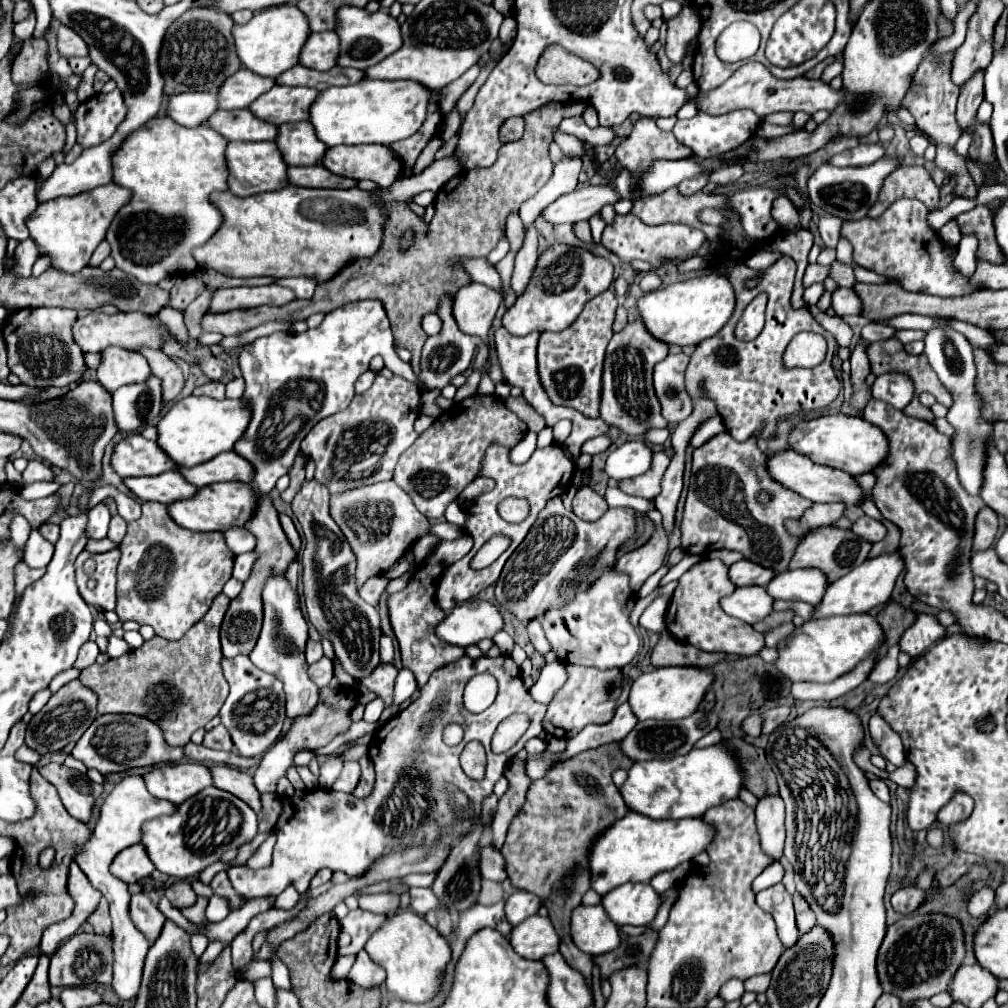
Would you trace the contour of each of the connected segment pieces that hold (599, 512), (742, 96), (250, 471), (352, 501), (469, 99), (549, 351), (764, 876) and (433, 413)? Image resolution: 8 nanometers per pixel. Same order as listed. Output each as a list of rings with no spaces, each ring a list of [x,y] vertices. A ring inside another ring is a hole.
[[[582,487],[578,489],[574,501],[572,501],[572,511],[584,519],[584,521],[596,521],[606,513],[608,505],[604,501],[604,497],[600,497],[592,487]]]
[[[748,61],[738,71],[734,71],[734,75],[722,87],[718,87],[716,91],[708,91],[704,95],[698,95],[696,97],[696,105],[698,105],[698,109],[706,109],[712,115],[728,113],[732,109],[750,107],[750,109],[756,111],[756,115],[760,115],[760,119],[764,119],[766,115],[776,113],[776,111],[790,111],[790,113],[804,111],[804,113],[810,113],[810,115],[820,111],[820,109],[834,111],[834,107],[836,107],[836,103],[840,99],[848,99],[848,101],[854,103],[854,99],[846,91],[842,91],[842,89],[840,91],[832,91],[828,87],[828,83],[812,81],[812,79],[806,79],[806,77],[780,81],[780,79],[774,79],[770,75],[770,71],[762,63]]]
[[[236,451],[218,455],[216,459],[212,459],[212,463],[202,463],[200,467],[192,467],[192,469],[178,467],[178,471],[184,473],[184,477],[192,481],[196,487],[208,487],[222,481],[252,483],[256,475],[254,465]]]
[[[380,481],[356,491],[346,491],[344,495],[330,497],[330,515],[338,523],[340,531],[348,539],[352,553],[356,555],[356,585],[358,589],[374,575],[386,573],[394,563],[398,563],[408,547],[420,537],[428,535],[430,521],[422,515],[410,495],[396,485],[396,481]]]
[[[474,83],[462,97],[460,97],[460,101],[456,103],[456,111],[460,113],[460,117],[462,117],[462,121],[464,121],[464,117],[466,117],[466,113],[468,113],[468,109],[472,107],[472,103],[474,103],[474,97],[476,97],[476,93],[478,93],[478,83]]]
[[[612,291],[600,293],[588,301],[580,319],[568,327],[568,331],[540,335],[538,343],[538,375],[540,383],[554,405],[564,405],[580,411],[584,417],[598,419],[602,403],[602,369],[604,353],[612,339],[612,321],[616,311],[616,295]]]
[[[770,863],[770,865],[754,879],[752,891],[758,893],[758,891],[762,891],[762,889],[768,889],[768,887],[780,883],[780,881],[782,881],[782,875],[784,875],[784,873],[782,873],[782,865],[780,865],[780,863]]]
[[[432,391],[432,393],[422,393],[420,400],[420,413],[424,415],[430,415],[432,419],[436,419],[442,409],[436,405],[436,399],[438,399],[440,391]]]

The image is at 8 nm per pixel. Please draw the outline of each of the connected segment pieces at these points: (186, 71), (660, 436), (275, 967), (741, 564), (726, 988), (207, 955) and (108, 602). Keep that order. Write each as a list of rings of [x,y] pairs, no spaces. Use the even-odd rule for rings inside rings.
[[[192,7],[176,23],[172,23],[166,41],[168,37],[176,37],[176,43],[164,43],[160,53],[160,71],[166,79],[164,93],[178,95],[184,91],[218,91],[224,79],[242,69],[232,27],[234,21],[230,15],[200,7]]]
[[[650,429],[645,438],[653,444],[663,444],[670,437],[670,431],[665,429]]]
[[[272,955],[270,961],[272,961],[272,981],[274,981],[274,985],[278,989],[282,989],[282,991],[290,991],[292,983],[290,983],[290,971],[288,971],[288,967],[276,955]]]
[[[742,559],[734,565],[730,565],[730,581],[736,587],[744,587],[744,585],[768,585],[774,579],[776,571],[762,567],[758,563],[752,563],[748,559]]]
[[[728,979],[724,985],[722,985],[722,989],[720,989],[720,993],[718,993],[724,1001],[734,1001],[734,999],[740,999],[742,995],[744,995],[744,981],[740,981],[740,979]]]
[[[210,943],[208,949],[204,951],[204,955],[200,957],[200,963],[204,963],[204,965],[206,965],[206,963],[212,963],[212,961],[220,955],[220,951],[222,951],[224,947],[226,947],[226,943]]]
[[[112,549],[108,553],[100,553],[100,555],[92,555],[92,559],[96,561],[96,571],[90,579],[96,581],[94,589],[88,589],[86,585],[86,573],[82,571],[82,563],[86,561],[86,551],[82,551],[76,557],[76,583],[80,589],[82,599],[88,605],[100,605],[106,611],[112,611],[116,607],[116,565],[120,559],[120,551]]]

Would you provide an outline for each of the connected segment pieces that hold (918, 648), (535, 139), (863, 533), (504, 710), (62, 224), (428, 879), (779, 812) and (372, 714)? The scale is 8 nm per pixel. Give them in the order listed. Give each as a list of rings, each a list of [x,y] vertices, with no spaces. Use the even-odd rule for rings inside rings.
[[[920,613],[918,619],[902,635],[900,651],[916,659],[926,649],[930,649],[934,643],[938,643],[942,637],[944,637],[944,627],[936,621],[936,617]]]
[[[581,101],[568,103],[547,103],[540,111],[526,115],[526,131],[522,139],[506,143],[500,147],[498,159],[492,167],[468,169],[464,175],[452,177],[434,199],[436,213],[430,221],[430,227],[422,225],[422,219],[414,215],[408,203],[396,203],[392,211],[388,211],[388,227],[384,235],[384,247],[380,247],[380,255],[370,261],[352,263],[332,279],[332,283],[322,283],[316,287],[312,299],[294,299],[284,307],[262,305],[256,309],[232,311],[226,315],[210,315],[202,317],[204,331],[216,331],[224,337],[238,335],[250,331],[258,325],[270,321],[294,323],[306,321],[314,313],[328,313],[336,307],[342,307],[350,301],[360,299],[380,299],[388,311],[388,319],[392,323],[394,341],[412,353],[412,369],[420,369],[420,351],[428,339],[422,329],[422,317],[438,311],[438,301],[442,295],[454,295],[460,287],[472,283],[472,277],[462,267],[464,257],[486,257],[504,237],[506,217],[520,209],[524,201],[534,197],[552,177],[552,159],[550,159],[550,143],[554,141],[554,131],[564,118],[581,115],[585,103]],[[404,229],[416,231],[416,243],[408,253],[400,253],[398,241]]]
[[[862,515],[858,521],[852,523],[852,531],[856,535],[860,535],[862,539],[868,539],[870,543],[876,543],[876,541],[884,539],[884,535],[886,535],[886,527],[880,521],[874,521],[866,515]]]
[[[506,655],[496,659],[464,657],[448,667],[442,667],[440,671],[434,671],[428,683],[420,689],[420,697],[384,723],[370,743],[368,757],[376,769],[376,785],[372,795],[366,799],[356,799],[350,793],[316,789],[296,791],[292,797],[284,797],[282,813],[274,827],[278,841],[272,851],[272,863],[262,869],[232,867],[228,871],[232,887],[244,899],[280,895],[290,883],[296,885],[298,893],[304,893],[308,881],[322,867],[344,871],[350,877],[362,877],[384,855],[406,851],[410,847],[434,847],[440,835],[456,823],[456,809],[452,809],[454,803],[450,801],[446,785],[454,785],[468,797],[468,807],[462,809],[462,819],[480,815],[482,801],[492,793],[494,783],[504,775],[508,761],[524,747],[528,739],[542,733],[544,713],[546,707],[530,697],[520,679],[520,669]],[[478,673],[490,673],[496,677],[498,695],[486,711],[474,715],[464,707],[462,693],[466,683]],[[514,713],[526,713],[530,717],[530,727],[514,743],[514,747],[504,753],[494,753],[490,749],[490,741],[498,725]],[[450,723],[458,723],[464,729],[464,739],[456,747],[448,747],[442,741],[442,731]],[[470,741],[480,741],[486,747],[488,765],[482,781],[466,777],[458,761],[462,749]]]
[[[110,183],[96,187],[88,193],[78,193],[74,197],[56,197],[46,203],[40,203],[38,209],[26,221],[30,229],[30,237],[46,251],[42,255],[50,255],[54,259],[52,267],[64,269],[66,273],[78,273],[88,265],[94,249],[106,237],[108,227],[112,225],[116,213],[124,203],[130,203],[132,191]]]
[[[433,873],[428,874],[410,874],[402,878],[402,882],[409,887],[423,887],[429,888],[434,882],[436,875]]]
[[[766,795],[756,807],[756,825],[760,847],[772,861],[780,861],[784,847],[784,801],[776,795]]]
[[[376,697],[374,701],[368,703],[368,709],[366,709],[366,713],[364,713],[364,721],[368,721],[368,723],[378,723],[378,719],[380,719],[380,715],[382,715],[382,709],[384,709],[384,703],[382,703],[380,697]]]

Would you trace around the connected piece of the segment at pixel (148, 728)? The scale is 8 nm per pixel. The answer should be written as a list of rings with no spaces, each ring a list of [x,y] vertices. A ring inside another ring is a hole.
[[[100,715],[88,731],[80,737],[76,747],[72,749],[72,757],[82,761],[88,769],[96,769],[102,775],[108,773],[118,773],[118,771],[128,771],[132,767],[148,767],[156,763],[168,763],[168,761],[182,761],[184,759],[184,749],[182,747],[170,747],[164,739],[162,729],[140,715]]]

